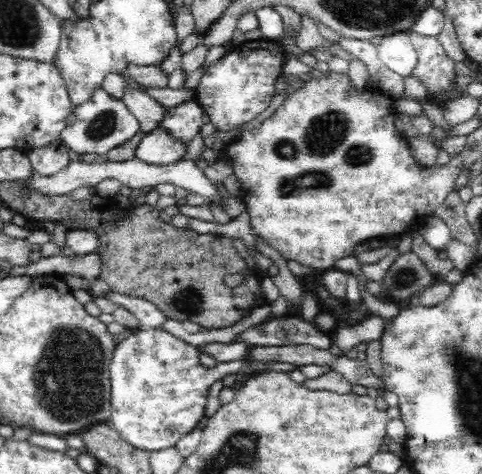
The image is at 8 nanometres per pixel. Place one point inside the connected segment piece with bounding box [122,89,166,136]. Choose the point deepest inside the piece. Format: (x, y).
(149, 113)

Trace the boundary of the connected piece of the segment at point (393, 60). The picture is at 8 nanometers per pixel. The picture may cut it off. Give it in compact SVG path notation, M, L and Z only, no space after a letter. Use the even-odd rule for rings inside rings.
M407 31L383 37L377 55L390 70L404 78L412 75L417 65L417 52Z

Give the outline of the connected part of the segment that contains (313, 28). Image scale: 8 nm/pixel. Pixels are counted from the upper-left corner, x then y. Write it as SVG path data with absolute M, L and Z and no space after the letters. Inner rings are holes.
M300 16L300 29L298 30L296 44L300 50L308 52L308 50L319 50L320 52L328 50L332 54L340 57L348 62L355 59L353 54L350 54L343 48L332 45L330 41L322 38L318 33L318 22L309 16Z

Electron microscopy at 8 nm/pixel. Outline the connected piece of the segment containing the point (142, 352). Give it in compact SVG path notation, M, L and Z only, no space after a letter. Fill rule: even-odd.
M162 328L138 330L115 346L109 365L111 414L106 420L119 436L147 452L170 448L198 426L206 396L215 380L242 372L243 360L220 362L208 369L200 363L196 347Z

